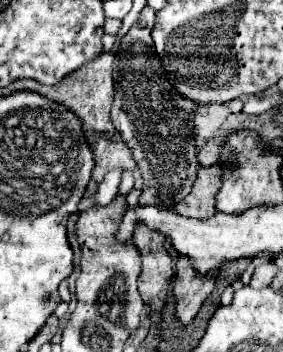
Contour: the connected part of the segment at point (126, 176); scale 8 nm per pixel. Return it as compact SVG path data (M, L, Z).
M124 171L122 173L122 181L120 181L120 185L118 185L118 195L128 195L130 191L132 191L132 187L134 187L134 173L130 171Z

